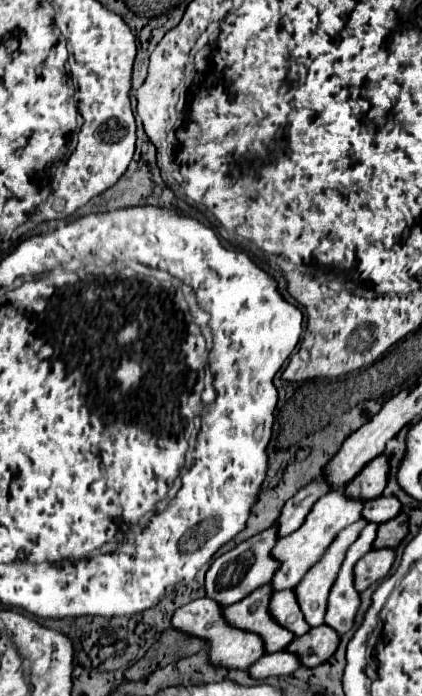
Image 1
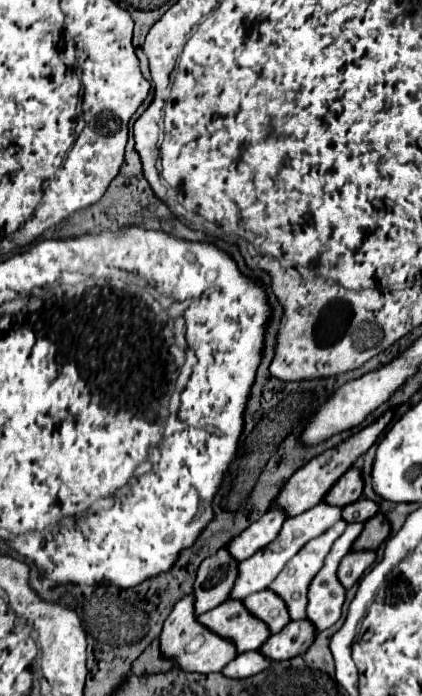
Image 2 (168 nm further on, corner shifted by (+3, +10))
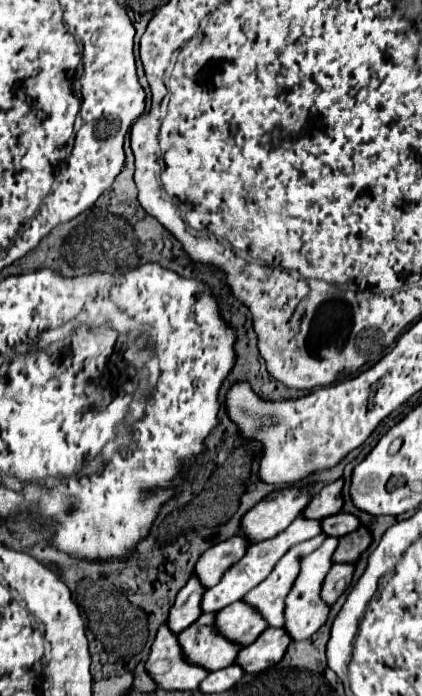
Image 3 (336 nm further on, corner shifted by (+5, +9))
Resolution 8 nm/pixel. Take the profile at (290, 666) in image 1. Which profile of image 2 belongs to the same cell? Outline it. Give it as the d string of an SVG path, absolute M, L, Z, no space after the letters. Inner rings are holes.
M252 650L252 652L244 652L236 656L230 664L226 664L226 668L222 668L222 674L232 678L250 678L266 670L268 666L270 666L270 660L264 658L258 650Z

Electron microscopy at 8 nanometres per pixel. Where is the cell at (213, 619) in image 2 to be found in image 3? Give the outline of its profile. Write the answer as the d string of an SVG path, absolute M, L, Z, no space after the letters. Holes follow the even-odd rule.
M204 613L180 633L180 645L188 653L188 661L208 665L208 671L232 665L242 649L240 643L228 641L216 627L216 613Z

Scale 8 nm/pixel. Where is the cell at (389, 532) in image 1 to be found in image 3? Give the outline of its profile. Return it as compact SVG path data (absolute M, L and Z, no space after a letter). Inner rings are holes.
M364 525L356 529L354 533L348 533L346 537L340 537L340 545L334 553L334 563L356 563L360 555L370 547L372 533Z

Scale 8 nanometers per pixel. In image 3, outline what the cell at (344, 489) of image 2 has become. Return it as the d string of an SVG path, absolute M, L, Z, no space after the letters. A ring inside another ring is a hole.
M344 479L324 485L322 491L312 497L312 501L308 503L308 507L304 509L302 515L308 519L324 519L324 517L340 513L342 505L344 505L342 487L344 487Z

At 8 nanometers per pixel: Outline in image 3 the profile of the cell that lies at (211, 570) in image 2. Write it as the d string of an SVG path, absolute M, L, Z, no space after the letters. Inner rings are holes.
M192 575L190 581L178 591L176 603L172 605L172 611L168 617L168 625L172 625L176 633L184 631L190 623L194 623L202 615L200 603L204 593L206 593L206 587L200 585L200 579L196 575Z

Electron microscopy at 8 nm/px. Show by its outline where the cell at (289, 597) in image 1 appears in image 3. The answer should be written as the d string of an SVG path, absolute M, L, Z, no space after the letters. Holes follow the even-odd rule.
M236 601L218 611L216 625L224 633L224 637L244 647L254 643L262 635L262 631L268 629L268 621L264 621L260 611L246 601Z

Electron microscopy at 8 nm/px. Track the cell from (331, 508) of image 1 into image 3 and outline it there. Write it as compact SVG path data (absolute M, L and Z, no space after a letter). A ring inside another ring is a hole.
M300 515L298 519L294 519L294 521L290 523L288 529L284 529L284 531L278 533L276 537L250 545L250 547L248 547L248 553L246 553L236 565L232 565L232 569L228 569L228 573L222 577L222 581L220 581L218 585L210 587L210 589L204 593L204 601L202 601L202 605L200 605L202 611L204 611L204 613L220 611L220 609L224 609L224 607L230 605L230 603L240 601L250 589L254 589L258 583L262 583L262 581L270 575L270 571L274 569L274 565L276 565L294 545L298 545L298 543L302 543L302 541L308 541L308 539L320 535L320 533L322 533L322 529L320 529L320 521L318 521L318 519L308 519L308 517L302 517L302 515Z

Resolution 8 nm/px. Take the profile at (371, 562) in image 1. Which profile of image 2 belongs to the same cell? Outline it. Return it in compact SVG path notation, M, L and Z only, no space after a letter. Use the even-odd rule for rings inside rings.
M366 550L366 552L350 552L342 558L340 566L338 566L338 580L342 582L342 586L348 590L352 588L354 582L358 582L358 578L364 574L364 570L374 562L374 552Z

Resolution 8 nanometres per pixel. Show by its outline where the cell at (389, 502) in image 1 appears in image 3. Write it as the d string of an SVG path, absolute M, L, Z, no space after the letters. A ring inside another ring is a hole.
M336 513L332 517L326 517L322 519L322 525L324 525L324 533L330 535L330 537L344 537L352 531L356 531L360 527L360 519L352 513Z

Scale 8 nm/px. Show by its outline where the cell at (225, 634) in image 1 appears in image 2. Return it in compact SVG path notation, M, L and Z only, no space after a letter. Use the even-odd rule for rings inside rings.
M184 596L170 616L164 622L162 634L160 634L160 654L166 660L172 660L176 668L182 668L182 672L198 672L198 674L210 674L220 672L230 660L236 658L236 648L230 640L224 640L216 634L212 634L208 628L198 624L194 616L194 598ZM198 640L198 644L194 644Z

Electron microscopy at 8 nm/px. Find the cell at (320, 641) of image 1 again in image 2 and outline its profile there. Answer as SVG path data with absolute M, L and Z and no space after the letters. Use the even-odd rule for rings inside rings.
M298 620L290 622L282 632L272 634L266 644L262 644L260 652L268 660L288 660L294 656L300 656L308 650L308 646L314 640L314 628L308 620Z

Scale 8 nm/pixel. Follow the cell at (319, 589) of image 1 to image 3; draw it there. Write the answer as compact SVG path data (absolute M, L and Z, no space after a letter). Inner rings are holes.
M318 535L314 539L308 539L300 545L294 545L278 563L276 569L252 591L244 595L244 601L260 609L264 613L264 619L268 621L270 627L284 627L284 601L286 595L290 593L298 573L300 573L300 563L306 555L316 551L324 543L326 535Z

